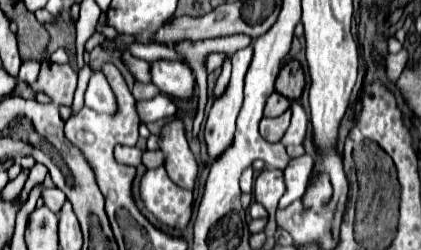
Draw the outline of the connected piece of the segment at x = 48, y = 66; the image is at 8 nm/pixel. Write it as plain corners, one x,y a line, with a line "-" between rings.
44,61
38,77
38,89
60,105
72,105
78,73
70,65
56,65

